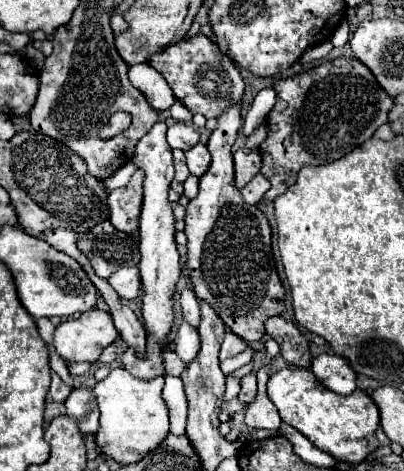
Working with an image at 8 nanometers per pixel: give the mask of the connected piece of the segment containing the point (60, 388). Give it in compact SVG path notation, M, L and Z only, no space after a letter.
M52 372L52 386L50 386L50 396L52 396L52 400L54 400L54 402L64 402L64 400L70 396L70 392L72 392L72 388L66 386L56 372Z

